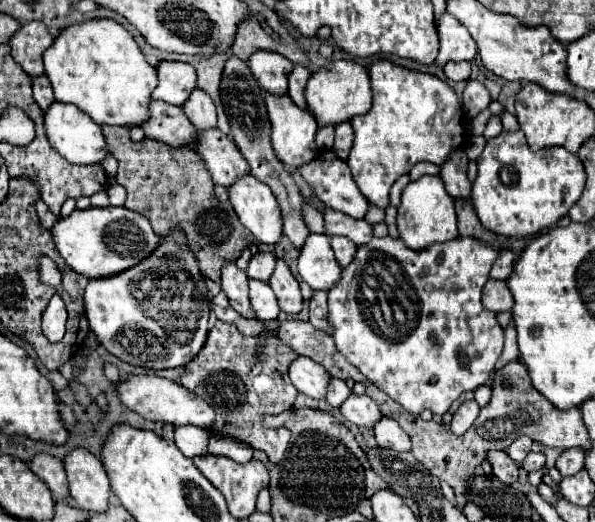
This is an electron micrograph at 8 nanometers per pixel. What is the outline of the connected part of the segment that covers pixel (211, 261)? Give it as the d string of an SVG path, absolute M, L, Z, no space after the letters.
M104 126L104 134L108 138L108 150L110 154L118 160L118 174L116 174L116 182L120 186L126 188L128 198L126 198L126 208L138 214L144 214L154 232L158 236L162 234L170 234L170 230L182 228L182 232L186 234L186 242L192 250L192 254L198 258L198 268L202 270L202 274L206 278L210 278L212 282L220 284L220 274L222 274L222 266L224 262L236 262L242 254L244 248L248 248L250 244L260 244L254 234L250 234L240 222L238 216L234 214L234 208L230 206L230 202L220 202L214 196L214 182L210 178L210 172L206 170L206 164L202 162L202 156L192 150L192 148L172 148L168 144L162 144L158 140L150 140L144 138L142 142L134 142L128 134L126 128L118 128L118 126Z

